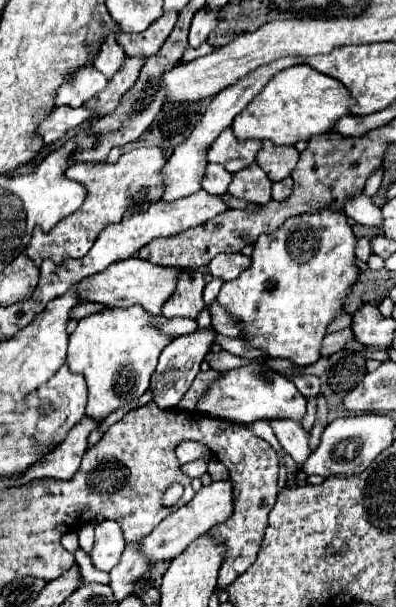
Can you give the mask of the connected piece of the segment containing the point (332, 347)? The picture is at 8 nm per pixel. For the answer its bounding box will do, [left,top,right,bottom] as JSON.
[321,327,353,357]

